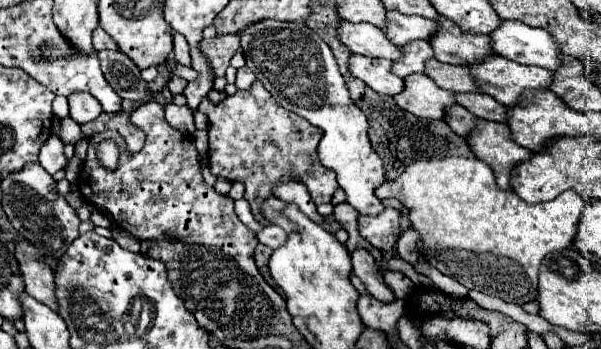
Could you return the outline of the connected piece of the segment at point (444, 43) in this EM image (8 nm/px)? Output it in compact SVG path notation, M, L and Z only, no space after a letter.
M440 16L438 22L440 36L430 40L436 52L436 60L448 64L476 64L494 54L490 36L474 36L462 32L456 24L452 24L452 20L444 20L444 16Z

